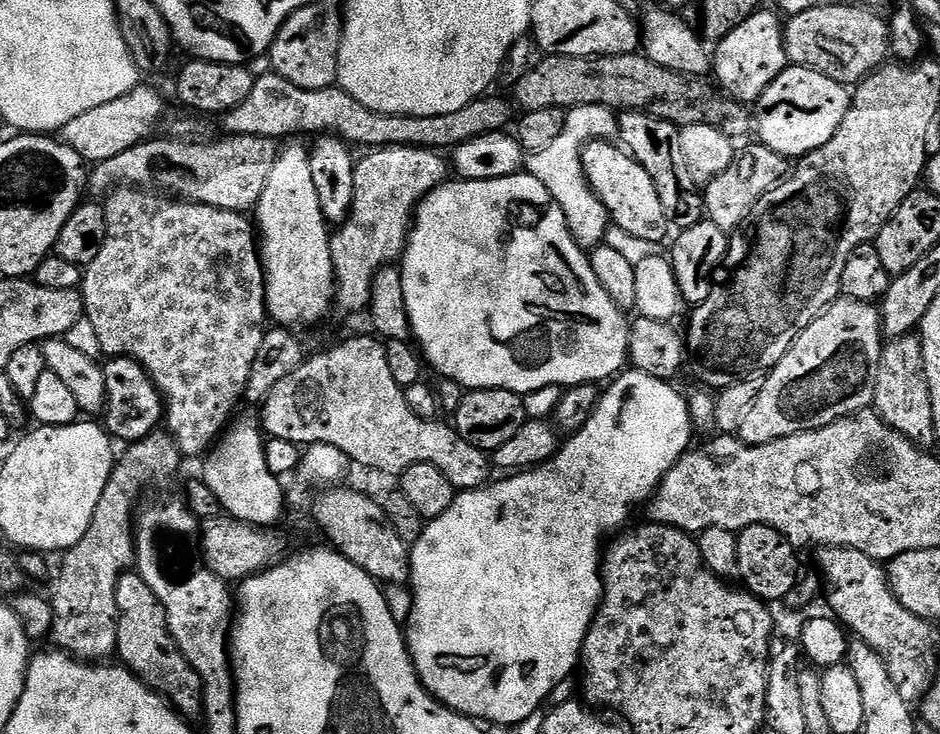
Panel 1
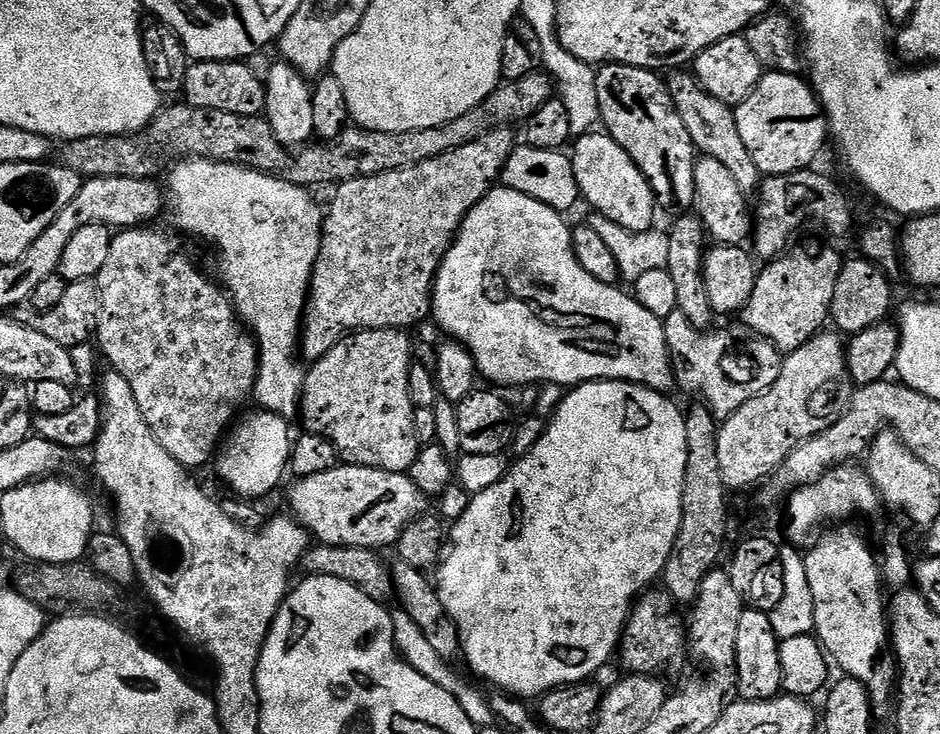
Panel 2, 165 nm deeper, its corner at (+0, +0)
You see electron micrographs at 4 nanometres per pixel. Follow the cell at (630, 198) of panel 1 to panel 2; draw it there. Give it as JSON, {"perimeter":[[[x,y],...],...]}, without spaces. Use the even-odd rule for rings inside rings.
{"perimeter":[[[589,131],[571,145],[572,177],[580,195],[599,215],[618,222],[620,226],[634,233],[649,232],[653,229],[658,205],[648,179],[640,167],[630,158],[630,154],[617,140],[603,131]],[[576,144],[576,145],[575,145]]]}

